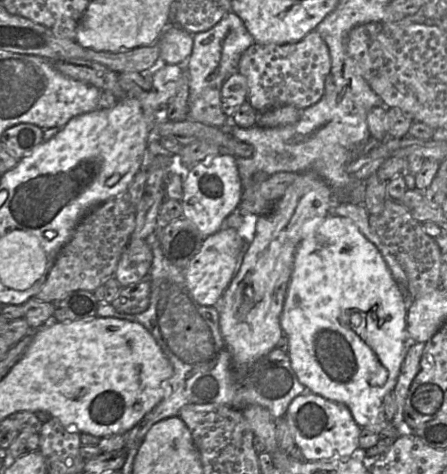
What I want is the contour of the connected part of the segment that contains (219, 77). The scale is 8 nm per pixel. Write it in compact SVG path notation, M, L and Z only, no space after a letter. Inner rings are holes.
M231 11L209 30L192 35L192 51L184 65L189 78L189 105L197 100L207 88L222 87L230 75L237 73L242 54L255 43L243 21Z

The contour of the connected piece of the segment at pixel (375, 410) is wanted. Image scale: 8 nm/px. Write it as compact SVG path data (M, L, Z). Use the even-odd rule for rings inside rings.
M330 213L325 217L313 217L304 223L302 227L302 239L294 257L292 273L280 316L281 329L283 334L288 338L287 355L289 356L290 364L300 383L307 389L307 392L320 395L334 402L345 404L360 428L369 429L379 434L383 439L395 439L399 434L398 429L396 429L391 422L385 420L382 413L382 402L385 395L391 393L395 387L409 342L411 342L409 338L407 338L407 308L408 299L404 291L393 279L382 255L376 246L359 231L352 220ZM380 364L382 364L387 371L387 380L383 385L373 385L369 383L369 380L371 376L375 376L378 372Z

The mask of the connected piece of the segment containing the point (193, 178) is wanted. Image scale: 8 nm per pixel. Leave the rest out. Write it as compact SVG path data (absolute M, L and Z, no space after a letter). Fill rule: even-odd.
M216 155L211 159L197 163L189 171L183 169L182 181L183 197L181 206L183 217L196 226L203 238L222 229L226 217L237 210L243 193L236 157Z

